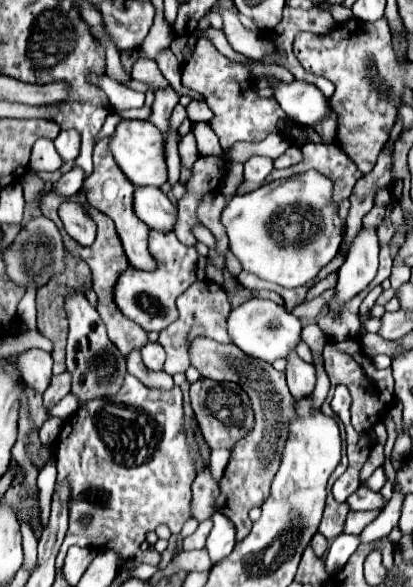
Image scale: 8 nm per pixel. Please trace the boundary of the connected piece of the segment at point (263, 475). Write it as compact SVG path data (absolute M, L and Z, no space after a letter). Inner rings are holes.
M196 337L188 347L188 355L190 365L196 367L202 377L210 377L214 381L234 381L248 393L252 401L254 427L234 445L234 451L220 481L220 495L216 499L216 511L220 511L234 523L236 539L240 541L252 529L248 511L252 507L260 507L270 493L270 483L278 471L282 455L282 443L288 435L288 421L294 417L294 397L286 387L284 371L276 371L270 363L246 355L244 351L234 347L234 343L224 345L208 337Z

